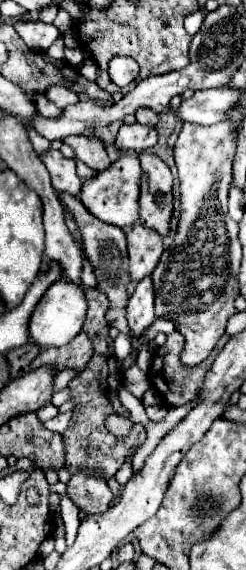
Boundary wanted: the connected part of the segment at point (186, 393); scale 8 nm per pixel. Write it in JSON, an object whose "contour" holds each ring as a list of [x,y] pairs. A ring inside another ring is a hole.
{"contour":[[[180,333],[168,335],[170,347],[168,347],[168,343],[164,343],[162,347],[158,347],[156,353],[154,353],[152,367],[150,367],[150,381],[152,381],[152,385],[156,387],[156,391],[160,393],[162,401],[164,401],[168,407],[184,405],[184,403],[188,403],[190,399],[194,399],[194,397],[198,395],[198,391],[200,391],[200,387],[202,387],[202,383],[204,383],[204,377],[206,377],[206,373],[208,373],[210,367],[212,367],[212,361],[214,361],[216,355],[222,351],[222,347],[224,347],[226,341],[228,341],[228,337],[224,335],[224,337],[218,341],[218,345],[212,349],[210,357],[204,359],[204,363],[200,363],[200,365],[196,365],[196,367],[184,367],[184,365],[180,363],[180,351],[184,349],[184,337],[182,337]]]}

